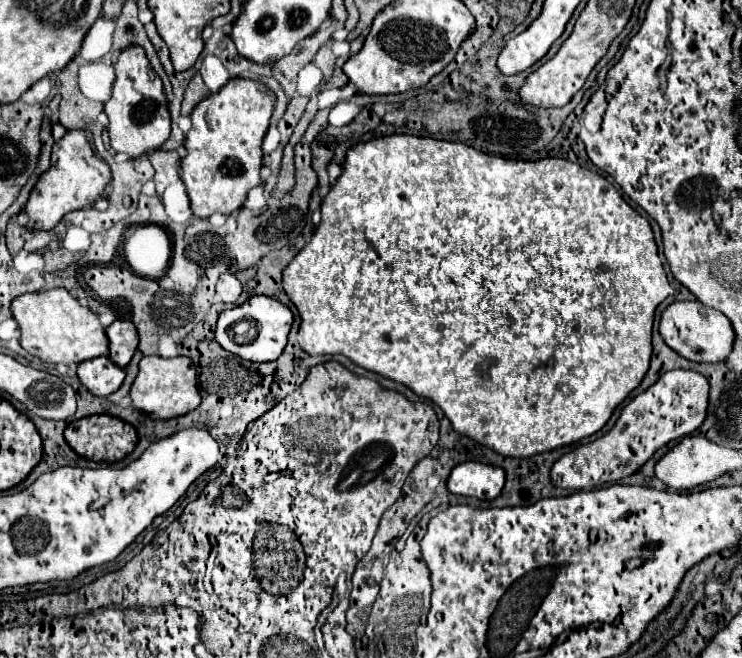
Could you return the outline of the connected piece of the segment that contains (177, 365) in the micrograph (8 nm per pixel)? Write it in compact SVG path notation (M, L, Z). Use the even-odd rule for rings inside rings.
M147 356L143 358L139 362L139 372L133 380L129 396L131 396L133 408L145 414L155 414L151 418L169 420L169 418L177 418L177 416L191 412L201 402L201 396L197 390L197 372L195 372L191 358L187 356L177 356L177 358Z

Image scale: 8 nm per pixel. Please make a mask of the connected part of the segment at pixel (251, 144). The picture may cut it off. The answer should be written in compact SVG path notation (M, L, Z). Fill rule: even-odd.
M231 78L219 92L203 98L191 112L191 130L185 134L185 158L181 158L181 180L187 188L191 210L199 218L215 212L239 210L247 192L261 184L261 142L269 128L273 96L259 80Z

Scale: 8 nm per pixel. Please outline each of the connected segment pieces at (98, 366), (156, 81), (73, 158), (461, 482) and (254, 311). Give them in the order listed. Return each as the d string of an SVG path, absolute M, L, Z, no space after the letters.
M99 356L81 362L77 366L77 378L91 394L109 396L123 384L125 372L117 368L117 364L113 364L107 356Z
M127 46L125 50L121 50L113 66L115 66L113 94L105 102L105 114L109 118L109 126L107 126L109 144L115 152L123 152L131 158L139 158L147 150L155 150L163 146L163 142L169 138L171 132L171 120L169 120L167 100L163 94L163 84L161 78L153 72L145 56L145 50L141 46Z
M69 130L59 142L55 142L51 168L39 176L25 204L29 230L53 230L67 212L91 206L97 196L107 188L109 166L95 152L91 138L93 136L89 130Z
M463 462L451 470L447 488L451 494L495 500L505 484L505 472L497 466L481 462Z
M253 296L245 304L223 310L215 326L215 340L219 346L249 362L271 362L283 352L287 344L287 334L293 324L291 310L275 298Z

